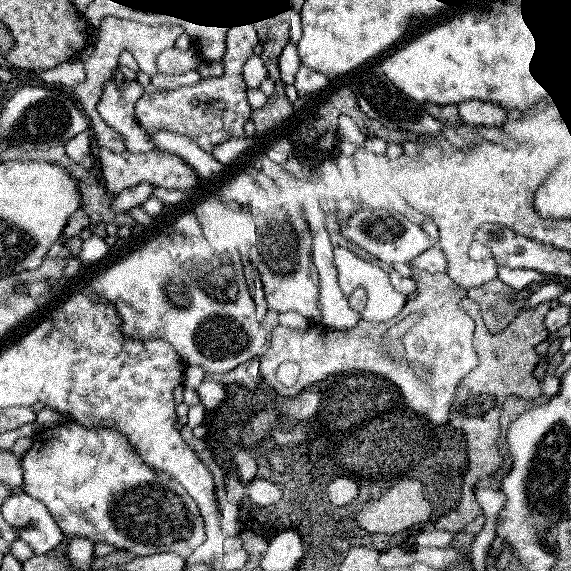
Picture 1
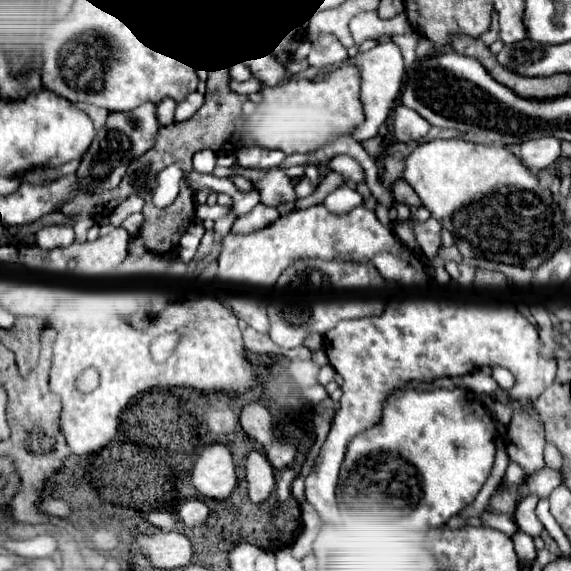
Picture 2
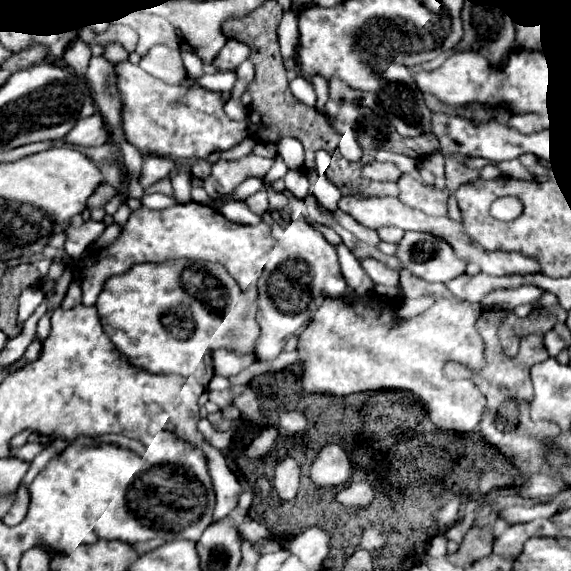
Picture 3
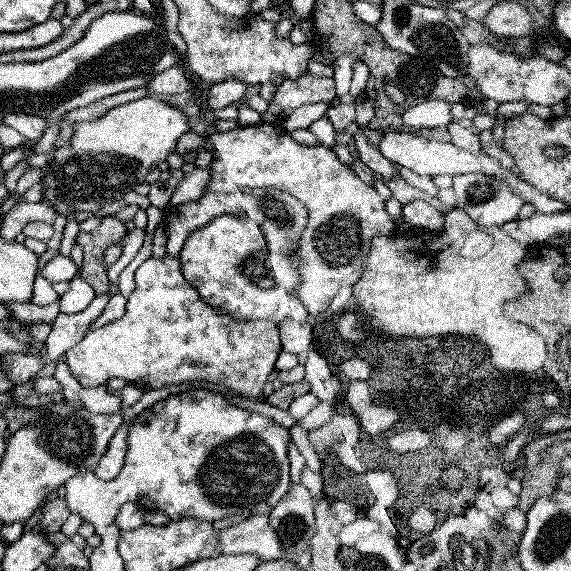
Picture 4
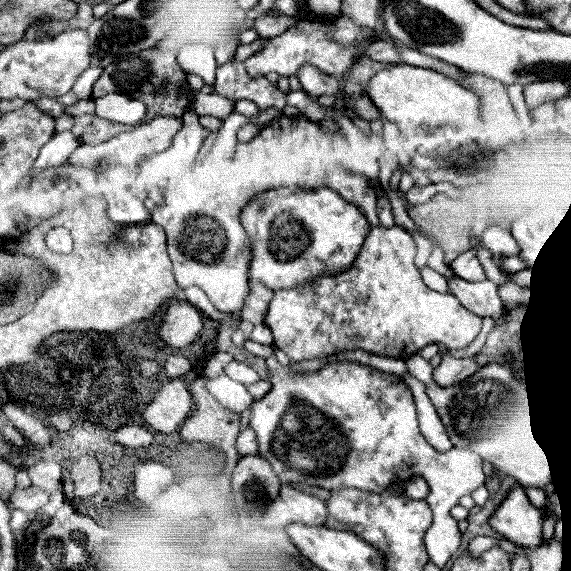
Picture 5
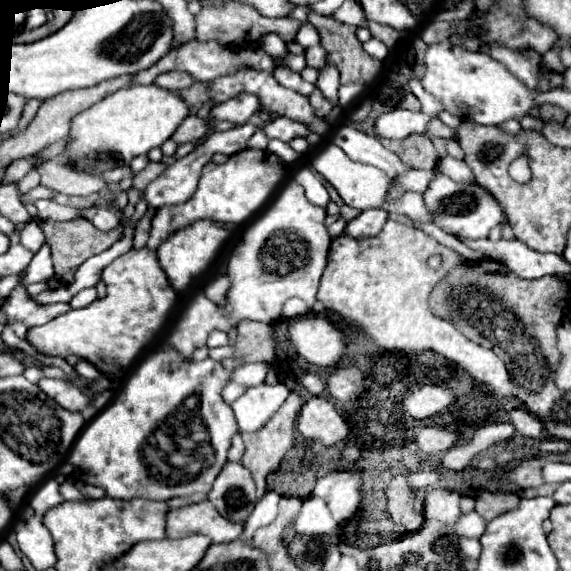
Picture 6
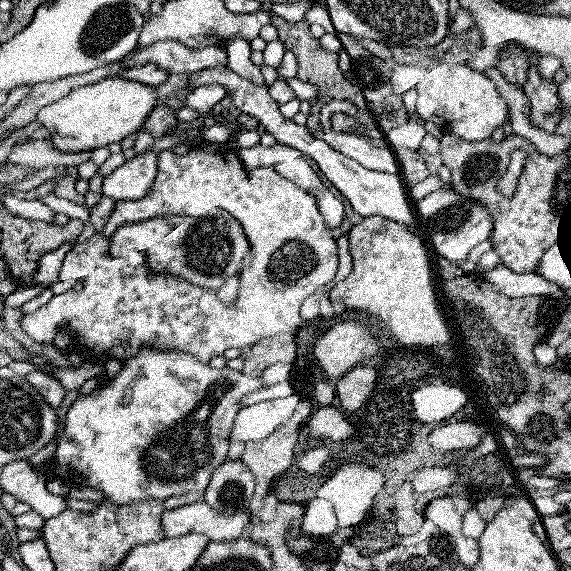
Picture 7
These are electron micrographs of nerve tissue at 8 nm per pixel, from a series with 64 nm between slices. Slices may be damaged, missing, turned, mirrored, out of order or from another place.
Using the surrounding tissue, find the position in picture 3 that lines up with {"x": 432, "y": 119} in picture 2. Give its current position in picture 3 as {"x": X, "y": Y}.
{"x": 60, "y": 132}

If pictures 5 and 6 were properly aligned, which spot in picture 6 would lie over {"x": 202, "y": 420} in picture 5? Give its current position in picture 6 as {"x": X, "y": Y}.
{"x": 283, "y": 433}

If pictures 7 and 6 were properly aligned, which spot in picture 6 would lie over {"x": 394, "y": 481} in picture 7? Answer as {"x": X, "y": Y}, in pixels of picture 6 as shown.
{"x": 389, "y": 476}

